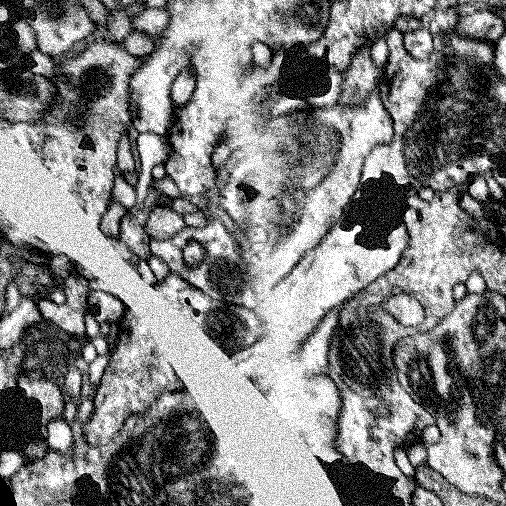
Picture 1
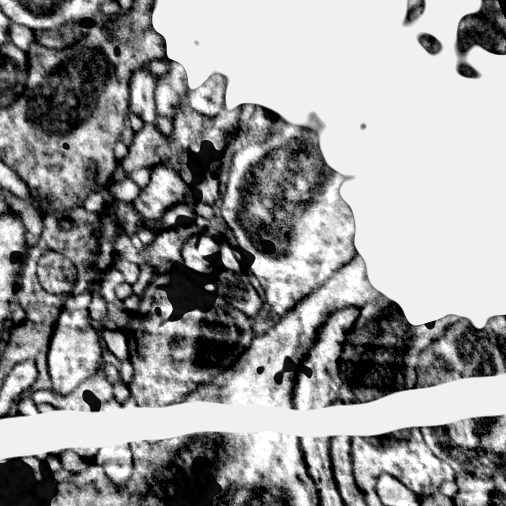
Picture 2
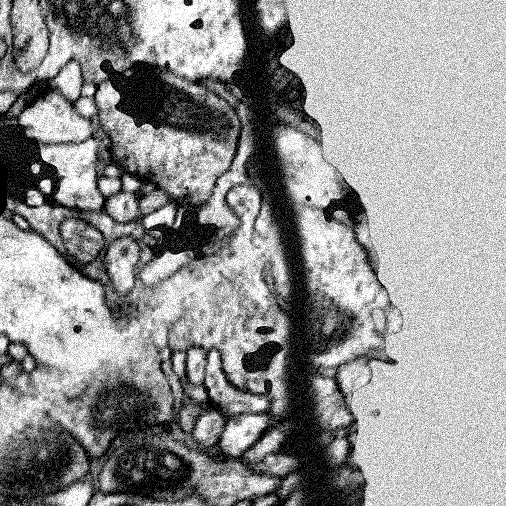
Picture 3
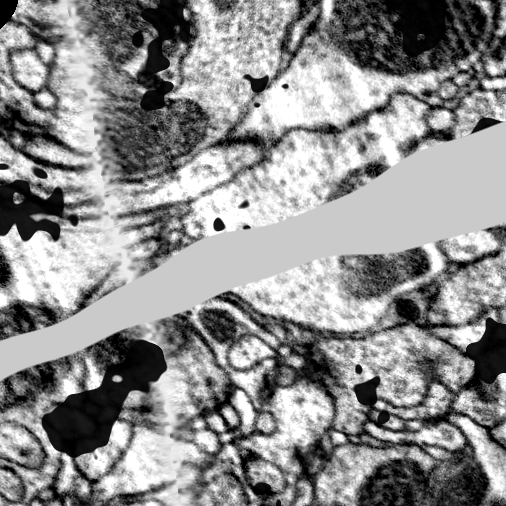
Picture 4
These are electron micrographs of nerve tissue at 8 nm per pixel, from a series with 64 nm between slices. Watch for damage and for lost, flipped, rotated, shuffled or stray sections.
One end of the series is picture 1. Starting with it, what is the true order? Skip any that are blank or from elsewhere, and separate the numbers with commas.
1, 2, 4, 3

